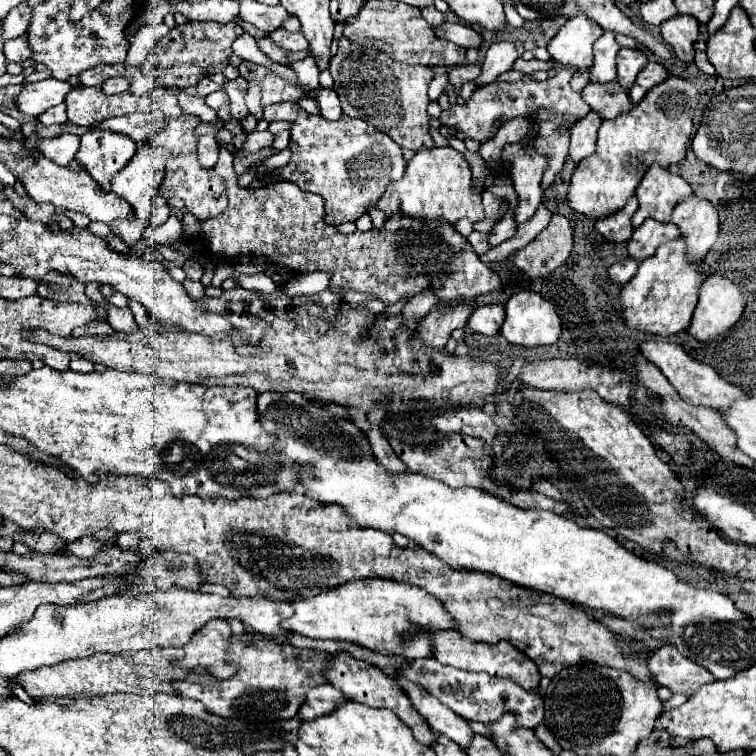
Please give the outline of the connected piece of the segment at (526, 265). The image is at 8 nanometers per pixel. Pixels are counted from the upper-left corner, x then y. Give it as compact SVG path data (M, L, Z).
M553 215L551 223L541 231L541 235L537 235L525 249L517 251L505 263L515 265L519 271L527 273L529 277L545 277L545 275L553 273L559 265L563 265L567 261L567 257L571 253L571 247L573 247L573 229L571 229L569 219L565 219L563 215Z

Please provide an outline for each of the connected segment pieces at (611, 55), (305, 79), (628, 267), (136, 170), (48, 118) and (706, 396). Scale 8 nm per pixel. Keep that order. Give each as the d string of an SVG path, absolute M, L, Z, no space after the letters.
M605 31L593 45L593 65L589 69L591 83L611 83L617 79L615 57L621 47L615 43L615 35Z
M307 55L307 59L295 61L289 67L295 69L295 73L297 73L297 77L301 79L303 85L309 85L311 89L319 87L319 81L317 81L317 63L315 63L313 55Z
M629 257L629 259L621 261L621 263L611 265L611 267L609 267L609 277L611 277L613 283L625 285L625 283L631 281L631 277L637 273L637 267L639 267L639 263Z
M143 145L135 157L129 161L127 167L123 167L113 179L111 179L111 191L119 197L123 197L131 209L135 209L135 217L131 221L115 221L115 225L111 225L111 231L123 239L123 243L133 245L135 241L139 241L143 229L149 225L149 217L151 217L151 199L157 193L163 177L165 177L165 161L171 157L171 153L167 153L165 149L159 147L151 147L151 145Z
M61 103L61 105L55 105L55 107L47 109L45 113L39 115L39 121L41 121L43 125L63 125L63 123L67 123L65 105Z
M647 341L641 345L641 353L653 363L657 365L663 375L667 377L667 381L675 387L675 391L685 399L691 401L691 405L703 405L703 407L711 407L715 411L721 411L735 403L739 397L747 397L739 387L727 383L725 379L721 379L717 375L717 371L705 363L699 363L695 359L691 359L679 345L675 343L665 343L665 341Z

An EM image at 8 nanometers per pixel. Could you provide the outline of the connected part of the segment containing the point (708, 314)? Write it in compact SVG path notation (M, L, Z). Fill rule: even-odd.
M711 275L699 289L699 303L687 333L697 341L711 341L739 321L746 304L739 287L731 280Z

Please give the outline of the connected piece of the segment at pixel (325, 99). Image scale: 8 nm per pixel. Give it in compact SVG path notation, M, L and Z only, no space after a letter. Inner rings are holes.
M317 89L317 103L319 103L319 107L321 107L321 115L325 117L325 119L331 119L331 121L335 121L335 119L339 119L341 115L343 115L343 111L341 111L341 105L339 105L339 97L337 97L337 93L335 91L331 91L331 89Z

